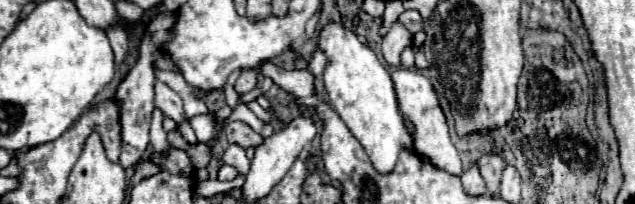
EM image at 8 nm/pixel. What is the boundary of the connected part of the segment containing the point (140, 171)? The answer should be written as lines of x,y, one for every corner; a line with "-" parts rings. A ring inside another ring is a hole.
140,161
134,167
134,176
131,177
130,184
136,185
140,180
144,178
150,178
152,174
156,174
159,171
159,167
153,164
151,161

